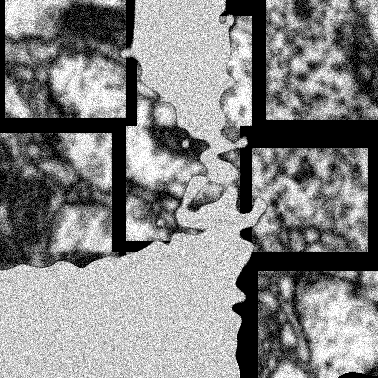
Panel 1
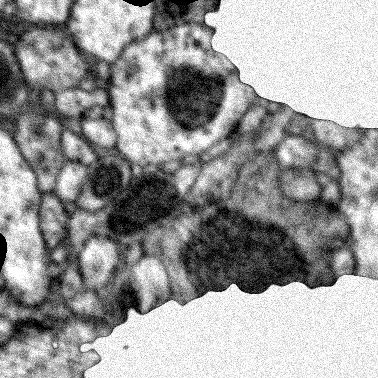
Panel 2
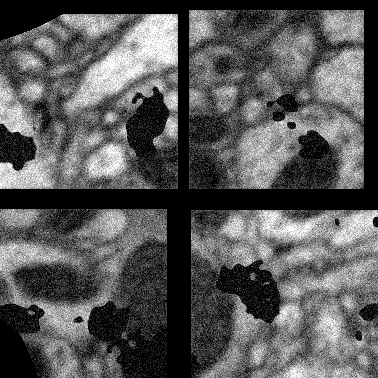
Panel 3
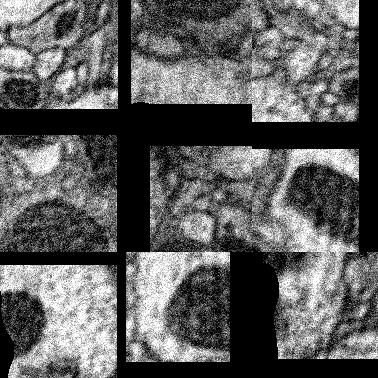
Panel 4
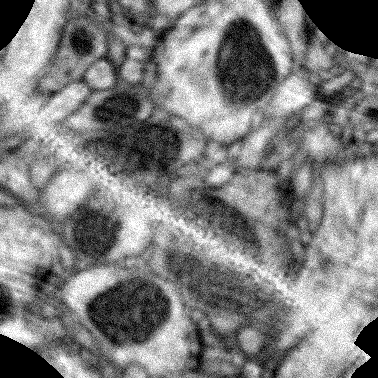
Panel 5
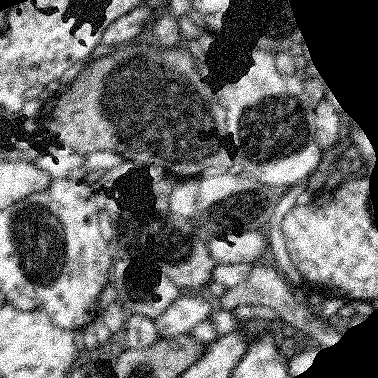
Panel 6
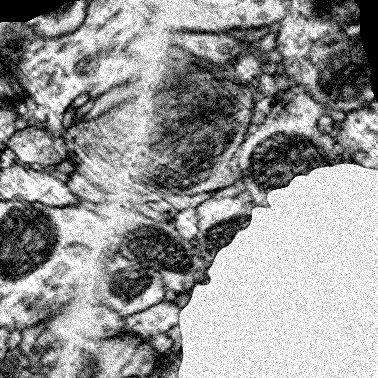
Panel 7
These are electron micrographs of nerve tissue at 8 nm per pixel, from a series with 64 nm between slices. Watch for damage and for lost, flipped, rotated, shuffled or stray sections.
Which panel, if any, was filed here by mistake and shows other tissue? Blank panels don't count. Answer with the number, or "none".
1

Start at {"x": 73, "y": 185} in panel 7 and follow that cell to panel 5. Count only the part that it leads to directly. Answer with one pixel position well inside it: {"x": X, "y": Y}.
{"x": 255, "y": 145}

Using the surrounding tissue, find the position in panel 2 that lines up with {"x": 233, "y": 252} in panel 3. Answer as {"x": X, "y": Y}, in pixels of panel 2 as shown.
{"x": 201, "y": 185}

